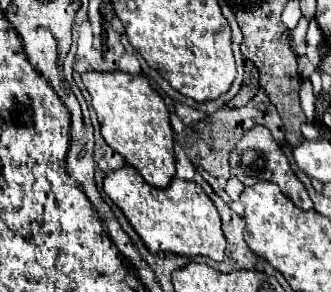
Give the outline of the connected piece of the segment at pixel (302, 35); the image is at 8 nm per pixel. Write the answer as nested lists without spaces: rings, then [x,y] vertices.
[[[302,17],[296,28],[293,29],[290,33],[290,43],[294,52],[298,56],[303,56],[306,53],[307,42],[306,42],[306,33],[308,30],[309,20]]]

